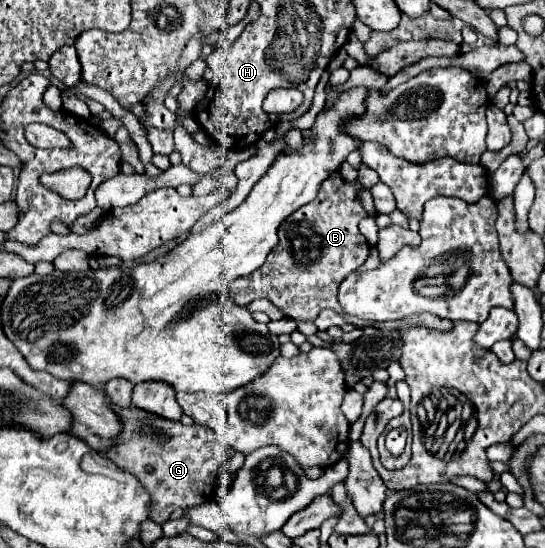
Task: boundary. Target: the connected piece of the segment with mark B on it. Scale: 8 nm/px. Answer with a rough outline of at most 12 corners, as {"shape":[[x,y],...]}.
{"shape":[[338,175],[284,221],[280,245],[230,289],[286,317],[340,313],[362,267],[366,211]]}

